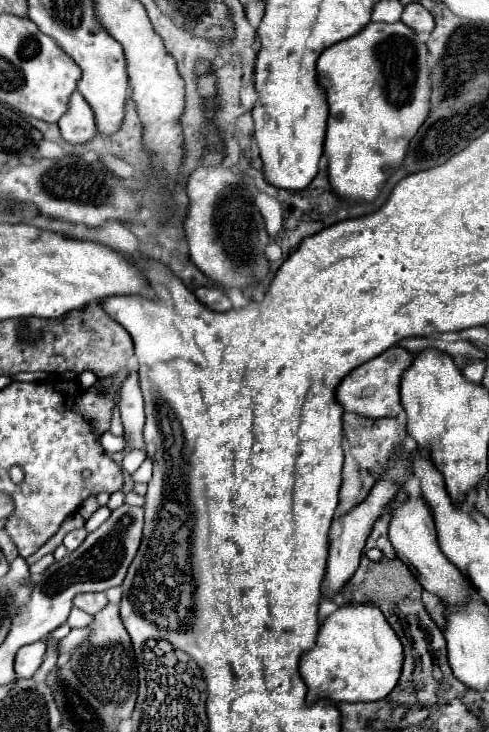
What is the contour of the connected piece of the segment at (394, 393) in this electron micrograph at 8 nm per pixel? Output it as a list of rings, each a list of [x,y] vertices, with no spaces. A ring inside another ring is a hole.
[[[389,347],[387,351],[383,351],[381,355],[377,355],[375,359],[369,359],[367,363],[351,369],[341,383],[335,389],[335,399],[341,403],[341,407],[347,413],[357,413],[357,415],[365,415],[371,419],[379,419],[379,417],[397,417],[403,409],[401,409],[401,399],[399,399],[399,383],[401,383],[401,375],[407,371],[409,363],[413,361],[413,355],[403,349],[403,347]]]

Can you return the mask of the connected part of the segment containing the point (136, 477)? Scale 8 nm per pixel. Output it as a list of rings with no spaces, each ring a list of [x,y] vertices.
[[[151,459],[143,461],[143,465],[131,475],[133,483],[147,483],[151,479]]]

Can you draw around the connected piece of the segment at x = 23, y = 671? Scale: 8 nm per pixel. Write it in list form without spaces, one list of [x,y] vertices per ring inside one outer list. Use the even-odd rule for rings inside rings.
[[[45,641],[23,645],[15,655],[15,673],[17,677],[33,677],[39,669],[45,655]]]

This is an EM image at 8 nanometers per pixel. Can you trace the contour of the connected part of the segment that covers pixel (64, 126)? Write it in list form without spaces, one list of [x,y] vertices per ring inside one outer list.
[[[77,91],[71,95],[71,107],[67,115],[59,119],[59,127],[63,139],[73,145],[83,145],[95,137],[95,117],[91,115],[91,107],[83,103],[83,97]]]

